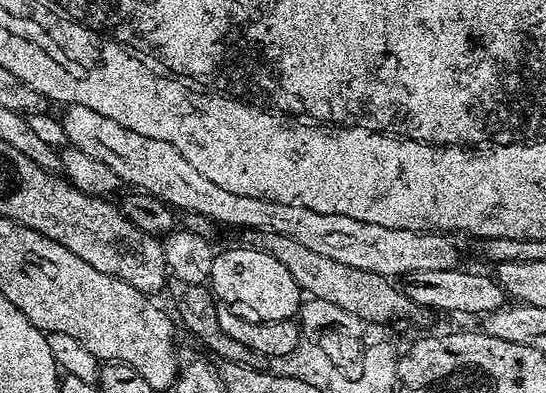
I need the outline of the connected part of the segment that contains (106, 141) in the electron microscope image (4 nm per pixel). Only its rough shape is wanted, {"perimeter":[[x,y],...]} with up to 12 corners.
{"perimeter":[[69,104],[70,147],[216,225],[388,278],[460,263],[450,235],[233,194],[169,142]]}

